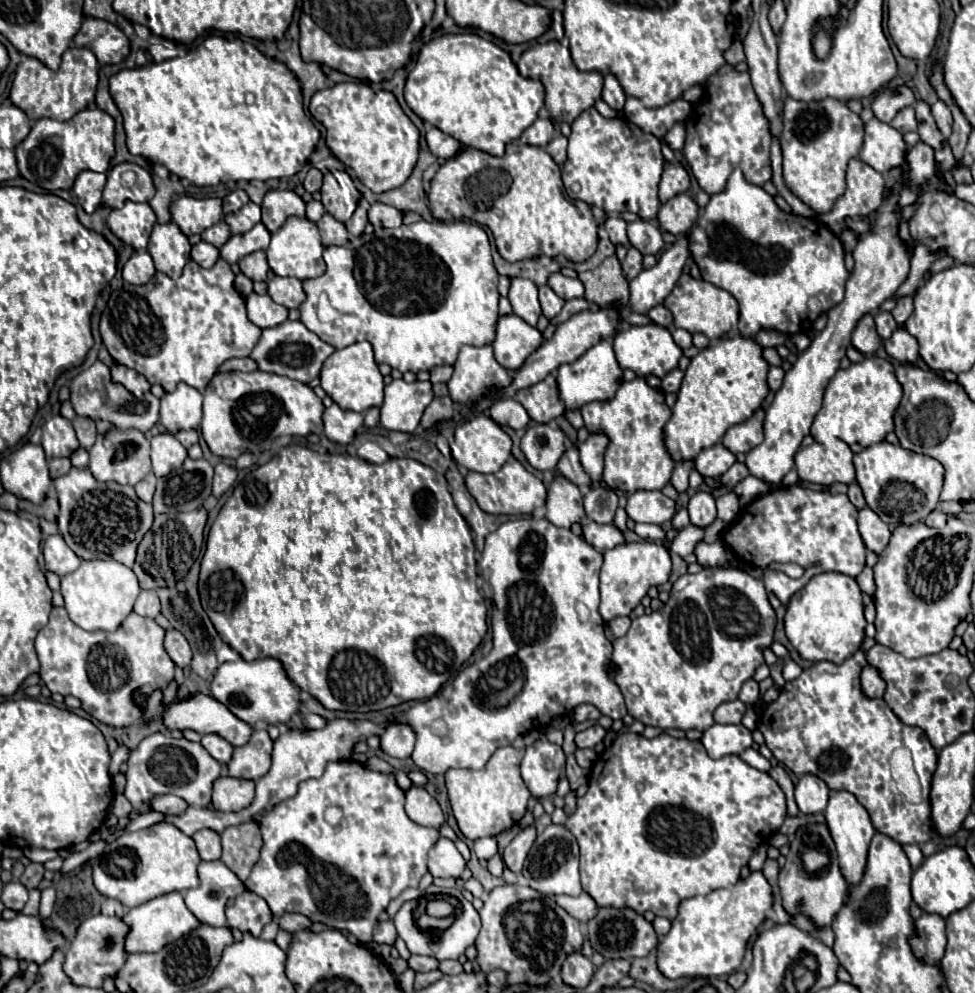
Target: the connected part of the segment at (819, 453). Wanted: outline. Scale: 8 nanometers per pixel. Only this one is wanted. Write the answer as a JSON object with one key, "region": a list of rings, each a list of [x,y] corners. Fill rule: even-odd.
{"region":[[[831,441],[829,445],[825,443],[813,443],[809,447],[801,447],[795,455],[795,467],[797,467],[797,473],[799,473],[799,479],[803,481],[809,481],[809,483],[817,483],[817,485],[831,485],[831,483],[853,483],[855,481],[855,467],[853,467],[853,451],[849,449],[847,443],[843,441]]]}

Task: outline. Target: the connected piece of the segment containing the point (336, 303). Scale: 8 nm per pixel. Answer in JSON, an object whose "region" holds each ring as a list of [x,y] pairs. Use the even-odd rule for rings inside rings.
{"region":[[[419,221],[401,225],[395,231],[385,231],[377,237],[359,235],[351,239],[349,247],[327,247],[323,251],[327,271],[321,277],[303,281],[307,299],[301,303],[301,323],[317,333],[325,343],[327,339],[337,347],[351,345],[355,341],[369,341],[375,351],[377,363],[387,363],[393,369],[405,371],[431,371],[437,365],[453,365],[461,345],[483,347],[493,343],[497,319],[499,319],[499,291],[497,271],[493,267],[489,237],[477,223],[467,221]],[[327,293],[329,301],[337,311],[343,313],[333,323],[321,323],[317,319],[319,295]]]}

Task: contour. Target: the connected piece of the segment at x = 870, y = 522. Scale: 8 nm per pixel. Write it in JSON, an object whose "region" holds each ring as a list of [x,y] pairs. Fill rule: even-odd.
{"region":[[[869,507],[859,511],[859,533],[863,537],[865,547],[877,555],[889,545],[889,537],[891,537],[889,527]]]}

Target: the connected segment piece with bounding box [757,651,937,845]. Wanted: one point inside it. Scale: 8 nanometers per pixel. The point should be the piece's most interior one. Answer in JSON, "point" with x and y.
{"point":[822,724]}

